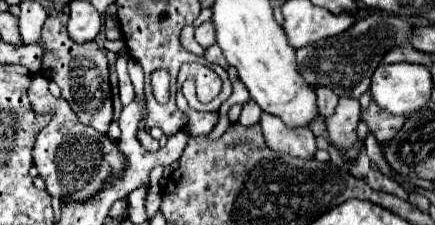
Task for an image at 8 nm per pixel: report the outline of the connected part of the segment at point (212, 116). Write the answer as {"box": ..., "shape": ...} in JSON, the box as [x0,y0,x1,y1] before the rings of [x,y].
{"box":[186,113,218,135],"shape":[[[188,113],[188,117],[190,117],[186,127],[188,135],[208,135],[218,123],[218,113]]]}

